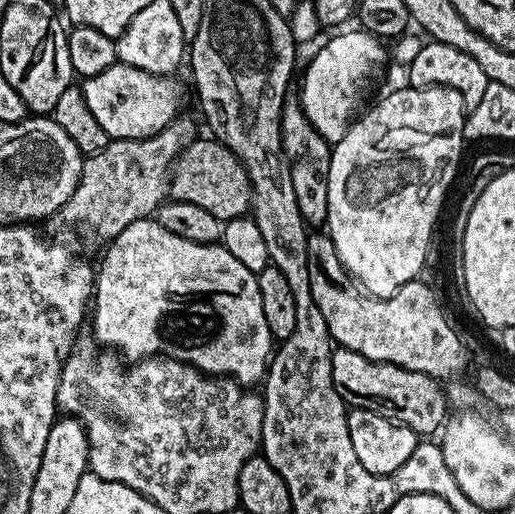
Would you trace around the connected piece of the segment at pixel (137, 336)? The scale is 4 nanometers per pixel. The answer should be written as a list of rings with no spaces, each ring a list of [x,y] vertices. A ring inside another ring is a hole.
[[[148,217],[128,224],[128,228],[124,228],[124,232],[118,233],[115,238],[110,240],[105,250],[100,264],[98,263],[95,275],[95,291],[92,295],[92,318],[94,314],[94,331],[92,334],[99,345],[116,351],[126,360],[141,360],[155,356],[174,358],[178,362],[186,362],[190,366],[195,366],[207,376],[231,378],[243,388],[257,387],[257,382],[259,385],[265,379],[272,351],[276,346],[276,339],[270,335],[268,320],[264,320],[264,307],[260,305],[258,276],[257,273],[240,264],[223,245],[213,242],[193,242],[176,232],[168,232],[168,228],[161,226],[153,217]]]

